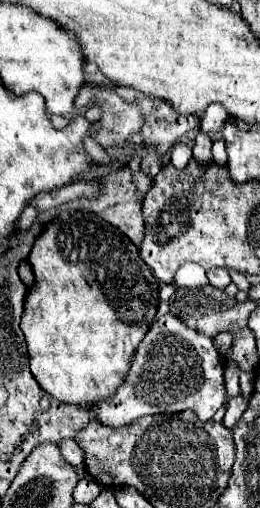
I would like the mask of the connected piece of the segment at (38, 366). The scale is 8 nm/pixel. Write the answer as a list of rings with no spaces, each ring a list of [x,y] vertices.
[[[62,210],[42,232],[40,236],[34,240],[34,246],[30,250],[28,256],[28,264],[32,266],[34,272],[34,284],[30,286],[30,290],[26,292],[26,300],[24,300],[24,314],[22,314],[22,322],[20,328],[24,332],[26,338],[26,346],[28,346],[28,356],[30,356],[30,370],[34,374],[34,378],[38,380],[38,384],[52,394],[56,400],[60,402],[68,402],[68,404],[78,404],[84,408],[90,408],[90,404],[94,404],[94,400],[102,400],[104,396],[110,396],[112,392],[116,392],[116,388],[122,384],[122,380],[126,378],[128,372],[128,364],[140,344],[140,340],[146,336],[148,332],[148,322],[154,318],[156,310],[158,310],[158,280],[154,278],[152,270],[144,264],[144,260],[140,258],[138,248],[112,224],[108,224],[106,220],[102,220],[98,214],[94,212],[86,212],[86,210]]]

